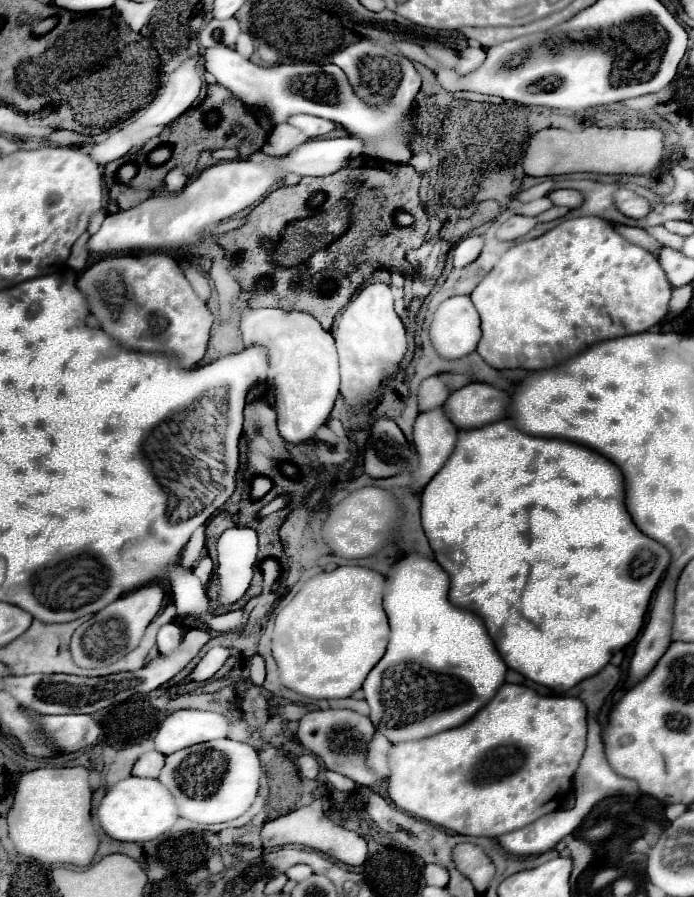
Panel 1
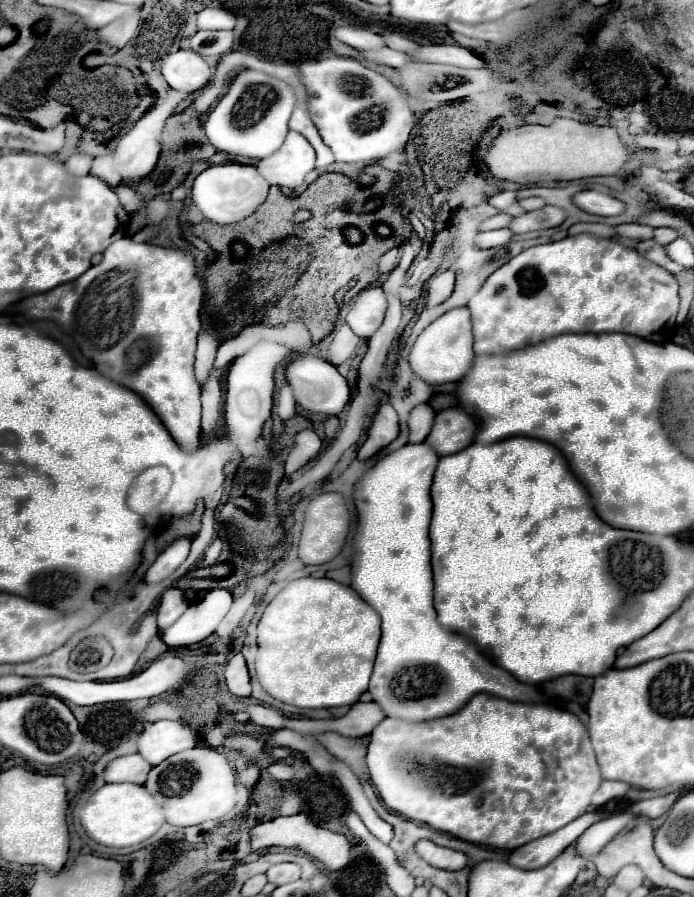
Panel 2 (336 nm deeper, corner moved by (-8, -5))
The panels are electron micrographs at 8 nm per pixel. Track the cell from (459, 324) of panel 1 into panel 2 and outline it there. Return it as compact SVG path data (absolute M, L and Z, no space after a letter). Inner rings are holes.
M454 308L436 318L414 342L410 352L412 370L428 384L446 384L458 382L472 368L472 358L476 358L472 350L472 326L468 308Z

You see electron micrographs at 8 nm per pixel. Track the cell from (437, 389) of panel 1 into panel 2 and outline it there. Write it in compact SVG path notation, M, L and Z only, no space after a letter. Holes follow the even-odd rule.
M420 404L410 412L410 444L416 442L424 442L424 438L428 436L428 430L432 430L432 422L434 422L436 412L430 408L430 404Z

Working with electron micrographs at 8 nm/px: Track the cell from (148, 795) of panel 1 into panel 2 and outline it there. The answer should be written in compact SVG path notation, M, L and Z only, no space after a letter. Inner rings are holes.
M104 784L100 790L96 790L90 796L86 806L82 808L80 820L82 820L84 830L94 842L102 846L110 846L110 848L124 848L124 846L142 844L150 836L154 836L164 824L164 814L160 810L160 804L152 798L152 794L148 794L144 786Z

